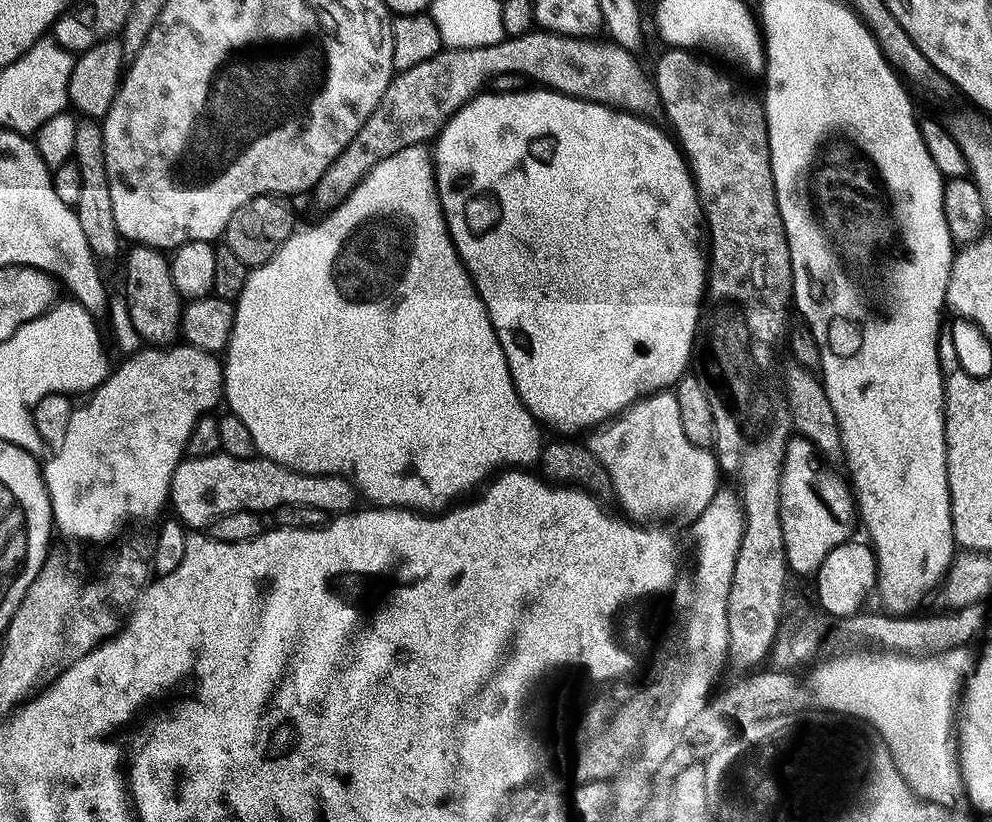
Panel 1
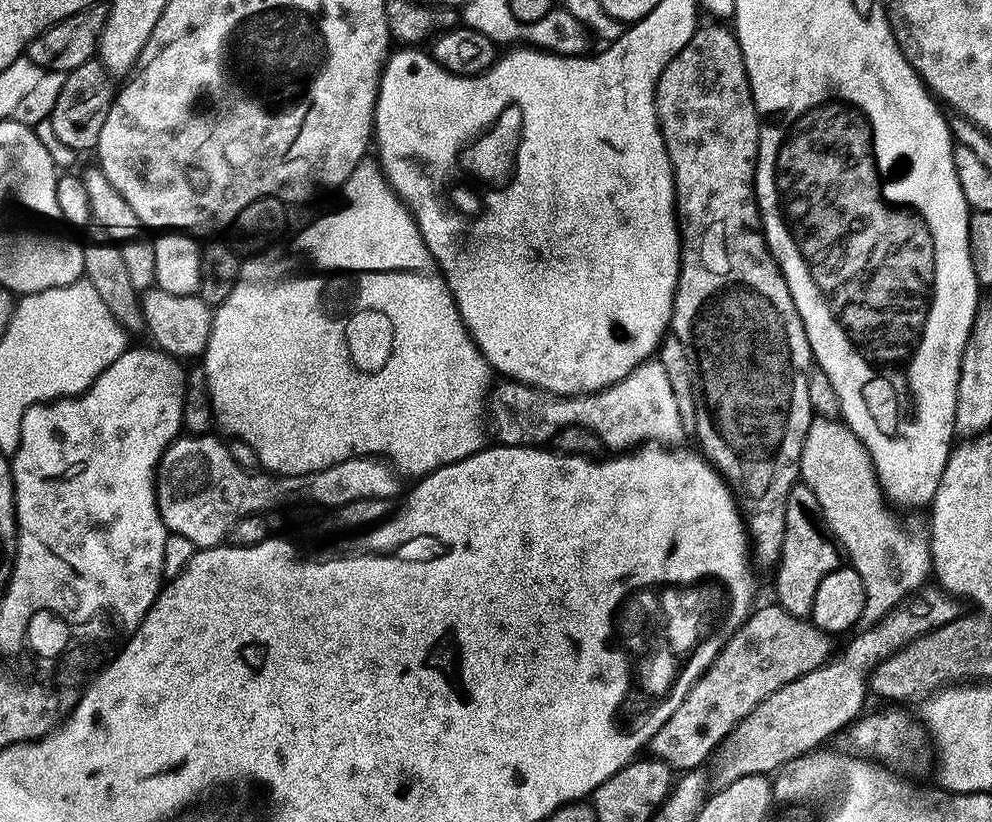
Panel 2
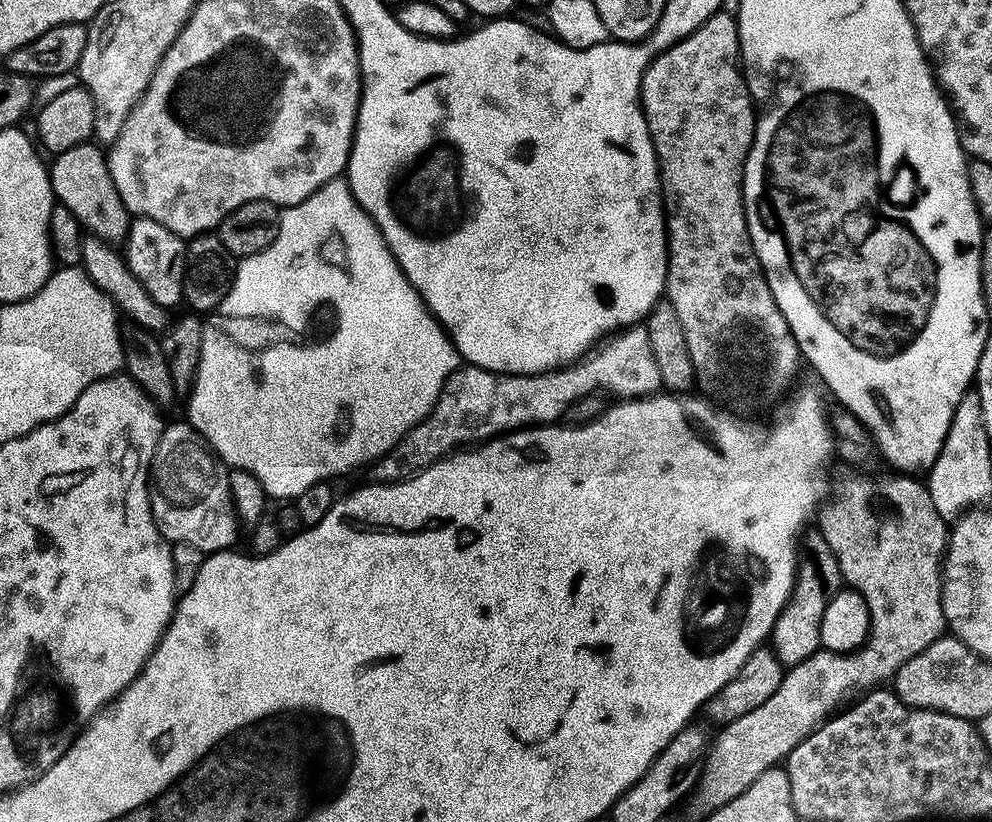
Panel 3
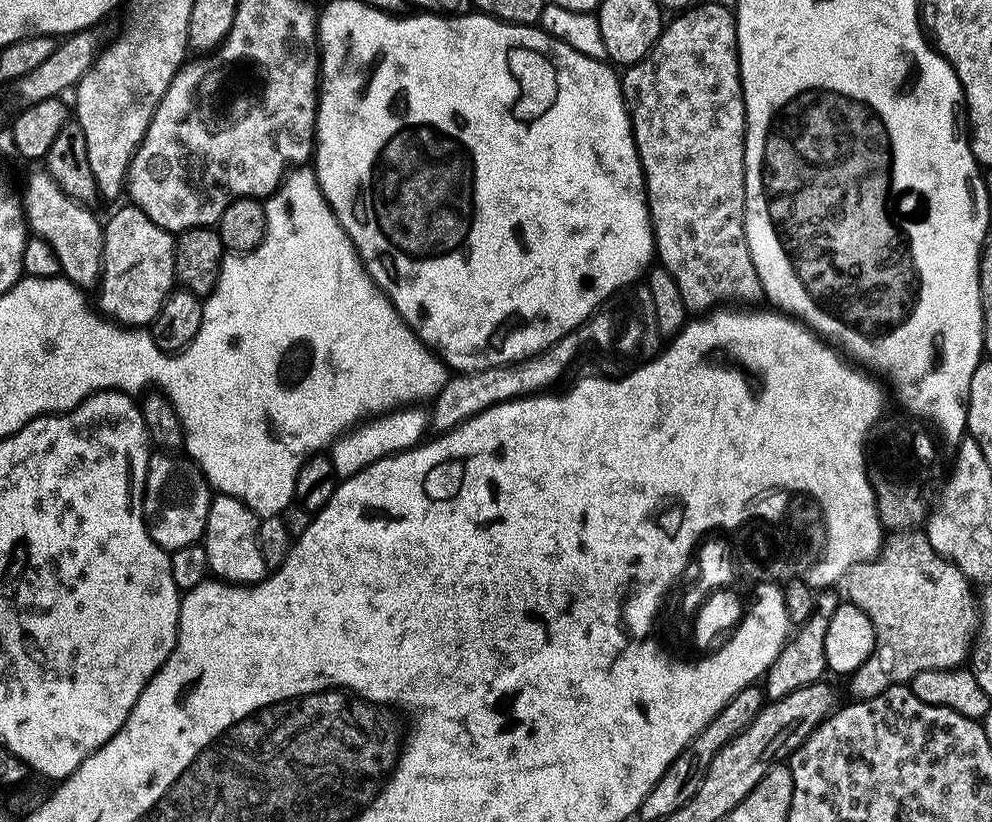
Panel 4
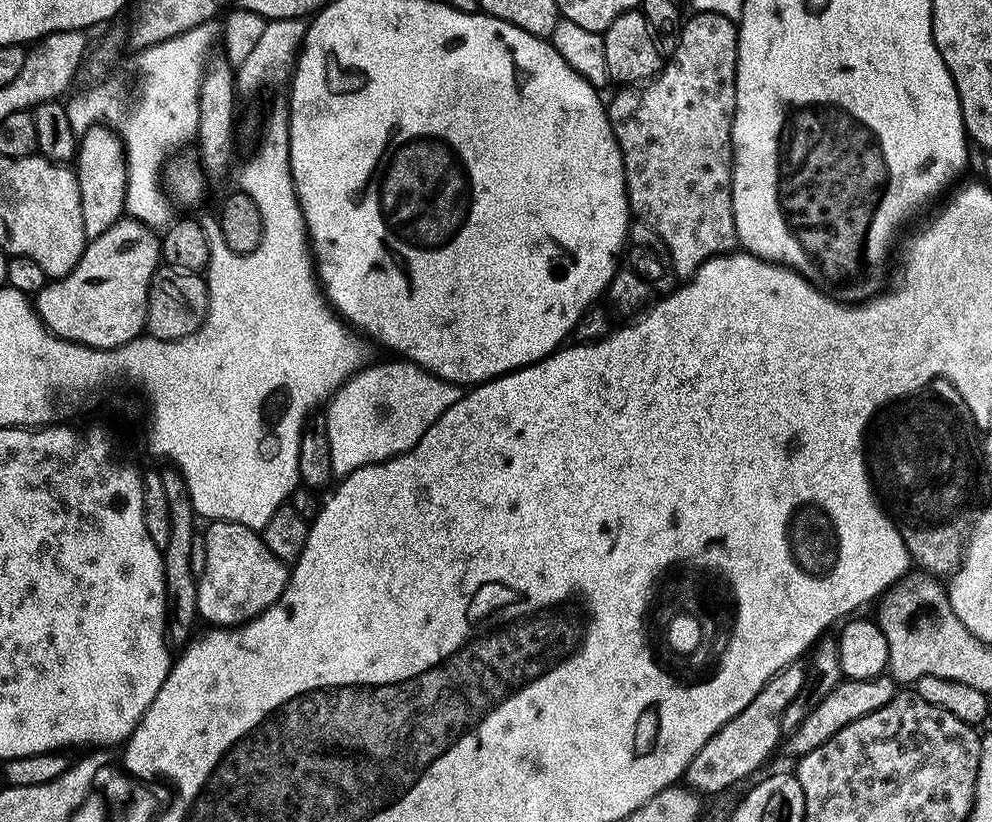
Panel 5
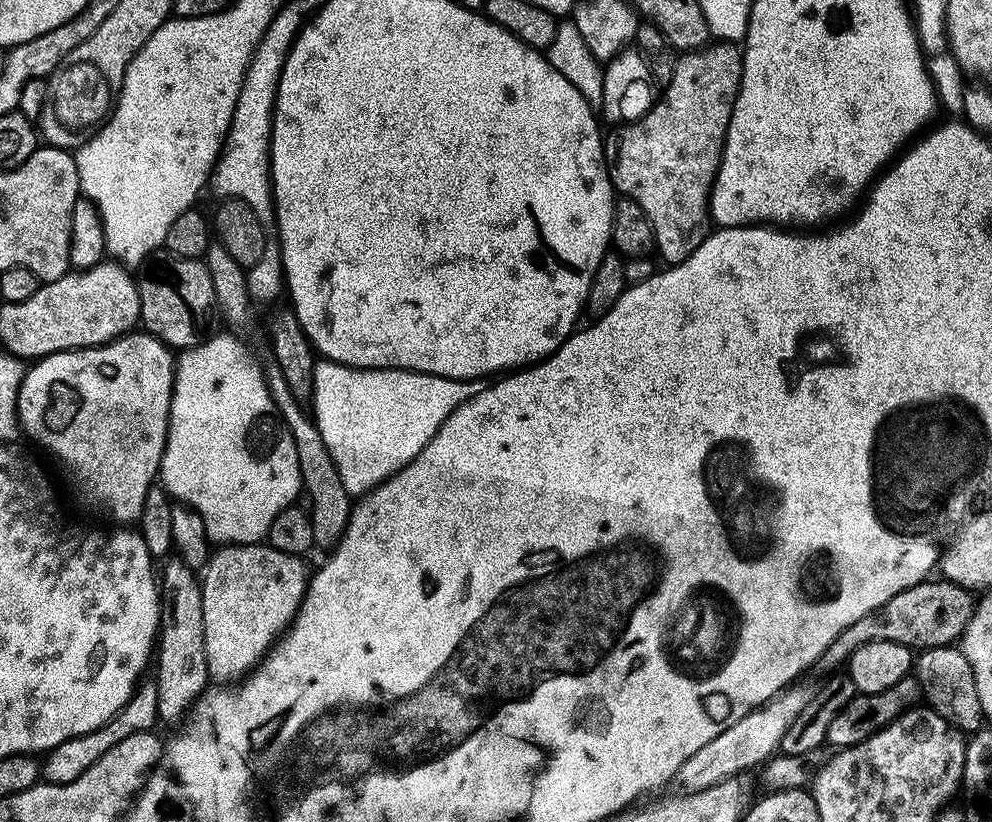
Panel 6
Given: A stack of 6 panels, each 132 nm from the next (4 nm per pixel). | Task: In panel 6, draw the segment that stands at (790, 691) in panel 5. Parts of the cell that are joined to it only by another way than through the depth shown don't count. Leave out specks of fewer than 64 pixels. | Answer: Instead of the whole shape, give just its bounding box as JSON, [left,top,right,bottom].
[818,578,974,674]

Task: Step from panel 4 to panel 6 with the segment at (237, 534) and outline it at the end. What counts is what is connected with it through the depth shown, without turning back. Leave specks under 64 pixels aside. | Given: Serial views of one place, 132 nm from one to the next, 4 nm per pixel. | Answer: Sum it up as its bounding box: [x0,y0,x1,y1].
[200,542,310,682]

